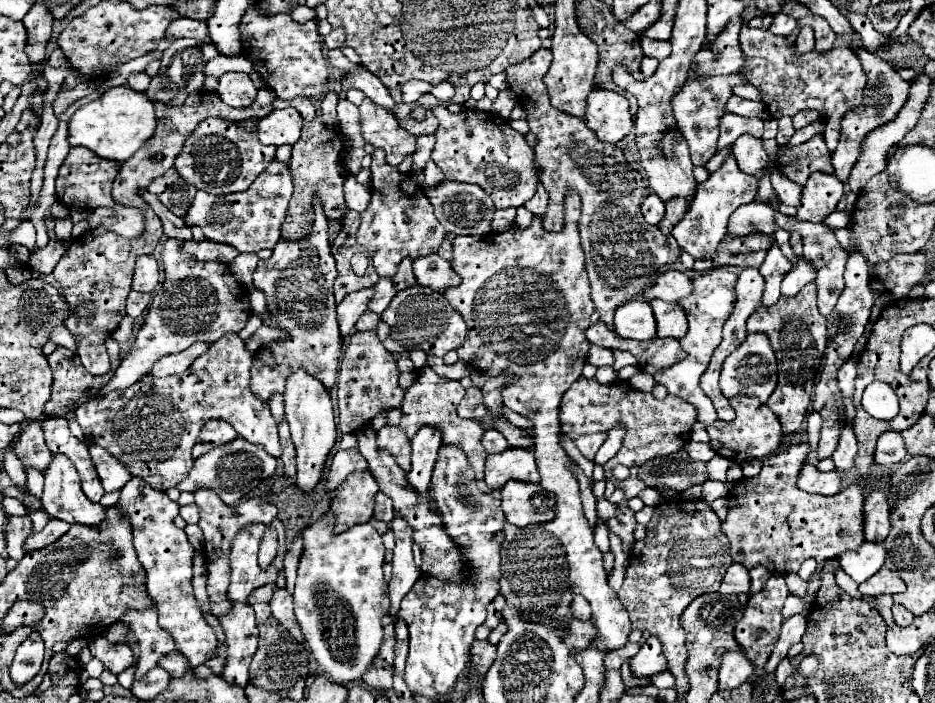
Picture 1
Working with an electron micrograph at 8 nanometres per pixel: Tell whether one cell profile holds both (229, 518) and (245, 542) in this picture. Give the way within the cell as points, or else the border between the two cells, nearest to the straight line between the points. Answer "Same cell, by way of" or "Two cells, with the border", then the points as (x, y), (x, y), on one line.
Two cells, with the border (233, 601), (227, 596), (227, 590), (229, 589), (231, 575), (230, 553), (235, 538), (247, 526), (258, 523), (269, 525), (277, 517)

